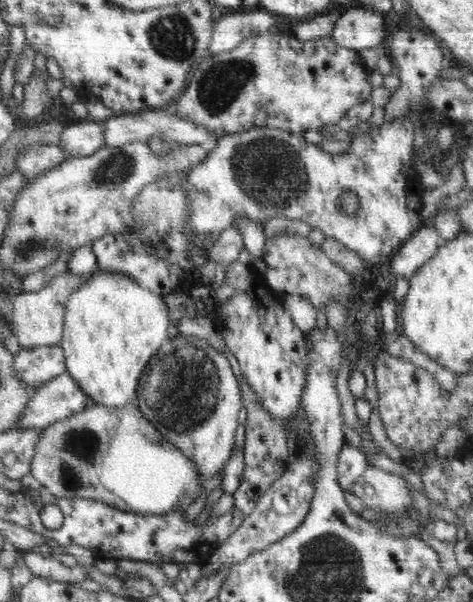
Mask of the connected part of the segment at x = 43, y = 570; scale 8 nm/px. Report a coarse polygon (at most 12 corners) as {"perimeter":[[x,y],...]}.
{"perimeter":[[39,551],[23,553],[35,577],[64,583],[90,578],[84,566],[66,567]]}

